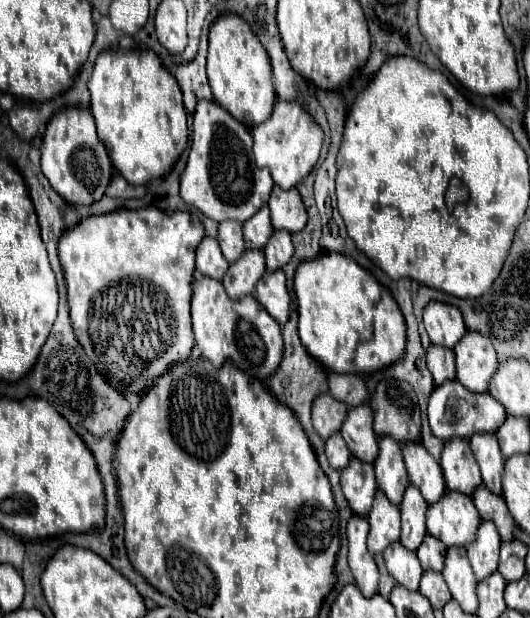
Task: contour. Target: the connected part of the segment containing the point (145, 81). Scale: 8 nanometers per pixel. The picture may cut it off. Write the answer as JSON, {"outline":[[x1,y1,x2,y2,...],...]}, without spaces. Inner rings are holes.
{"outline":[[102,51,94,63,88,91,98,137,126,181,144,185,152,177,162,177,172,169,188,141,186,111,178,81,162,67,162,61,154,51]]}

